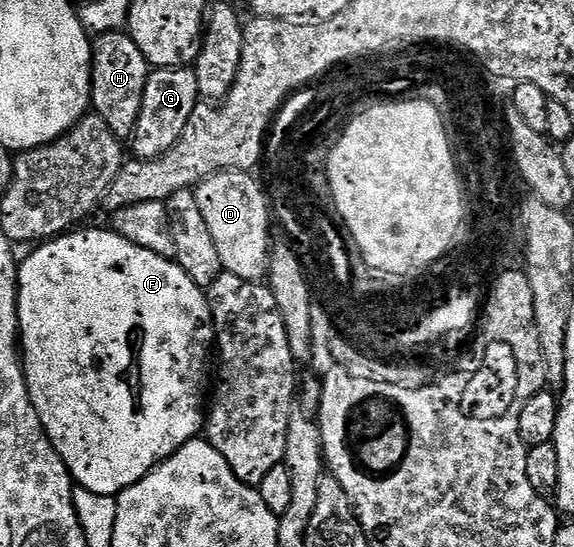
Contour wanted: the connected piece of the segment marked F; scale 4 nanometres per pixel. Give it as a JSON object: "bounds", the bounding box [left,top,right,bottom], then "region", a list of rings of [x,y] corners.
{"bounds":[17,228,215,496],"region":[[[77,228],[72,232],[66,232],[52,240],[46,240],[33,250],[24,259],[20,259],[17,268],[17,324],[19,327],[19,350],[23,355],[23,365],[25,368],[25,383],[29,389],[29,399],[35,408],[35,412],[39,416],[39,420],[45,429],[45,435],[51,440],[51,444],[55,448],[55,452],[63,460],[63,464],[69,470],[69,474],[73,477],[74,483],[78,487],[81,486],[85,490],[90,490],[93,496],[116,496],[125,490],[131,484],[135,484],[140,478],[147,477],[160,462],[170,458],[177,449],[183,444],[187,444],[193,438],[198,437],[203,430],[203,407],[207,402],[207,386],[205,390],[205,373],[211,370],[211,347],[215,342],[213,333],[213,317],[209,311],[209,299],[206,291],[202,287],[195,284],[195,280],[191,280],[191,276],[187,276],[187,272],[183,272],[183,268],[177,265],[176,261],[159,256],[155,252],[147,252],[147,248],[139,248],[135,244],[131,244],[127,240],[123,240],[123,236],[119,236],[112,228],[105,230],[81,230],[85,228]]]}

